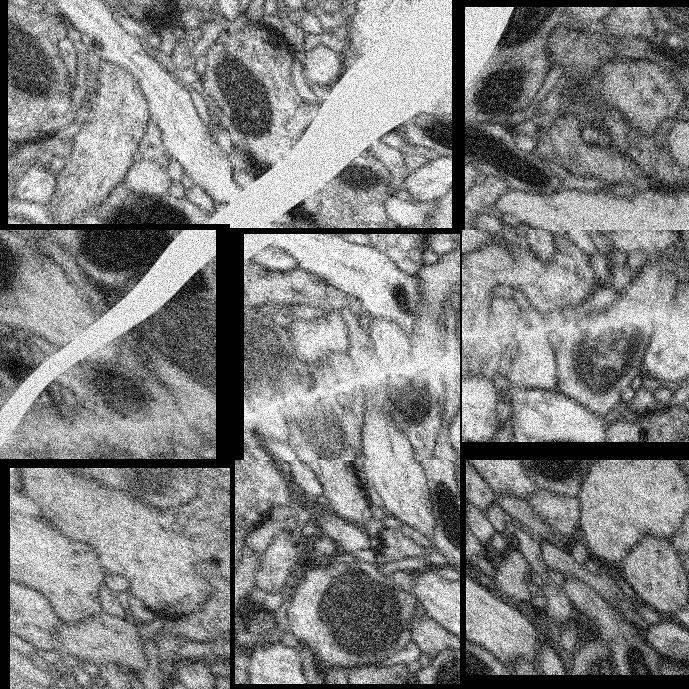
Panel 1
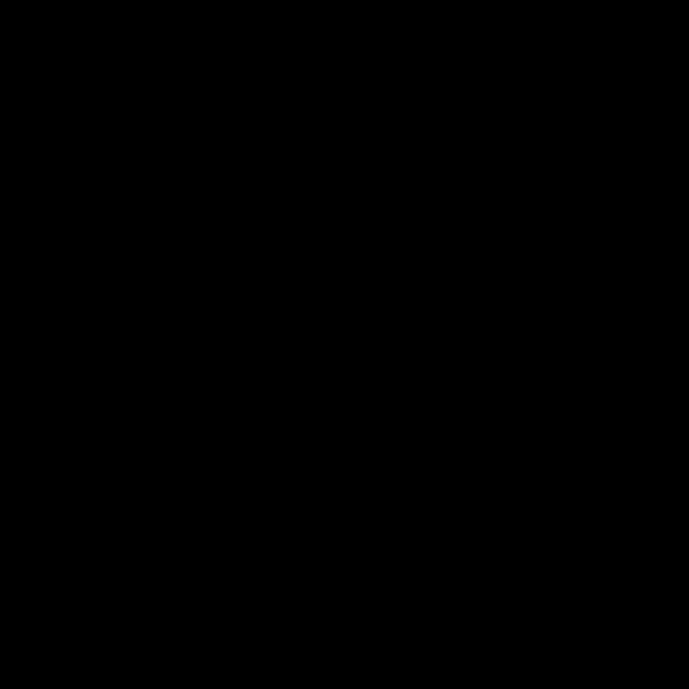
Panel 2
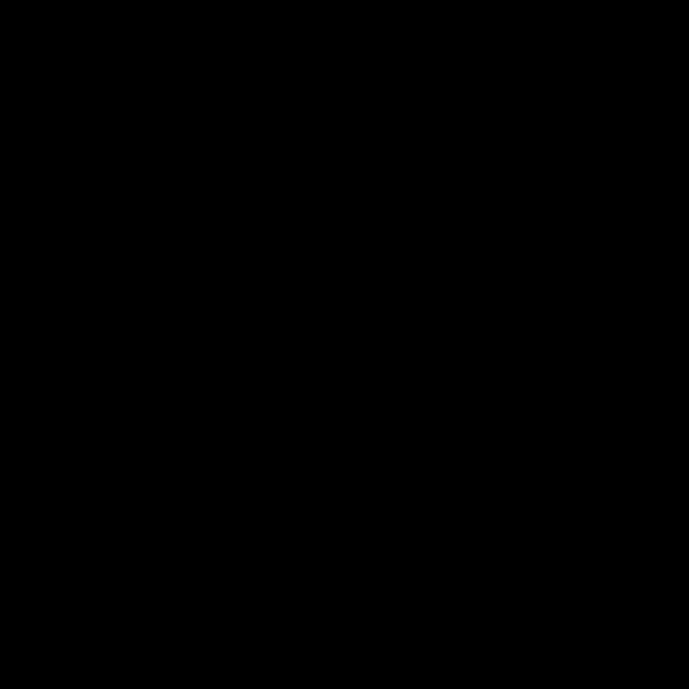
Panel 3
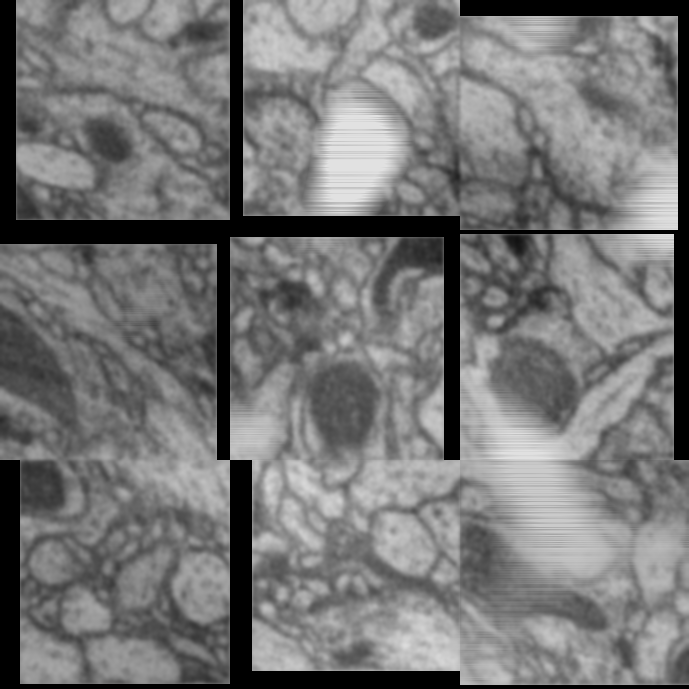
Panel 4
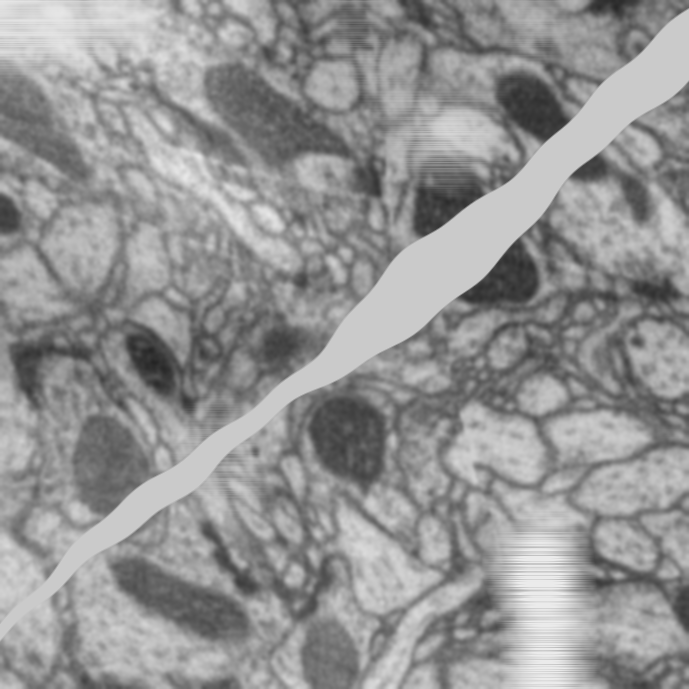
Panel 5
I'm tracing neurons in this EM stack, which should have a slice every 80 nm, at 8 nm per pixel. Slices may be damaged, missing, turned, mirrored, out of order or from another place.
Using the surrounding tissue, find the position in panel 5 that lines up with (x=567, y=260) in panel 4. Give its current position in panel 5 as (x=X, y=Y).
(x=344, y=523)

